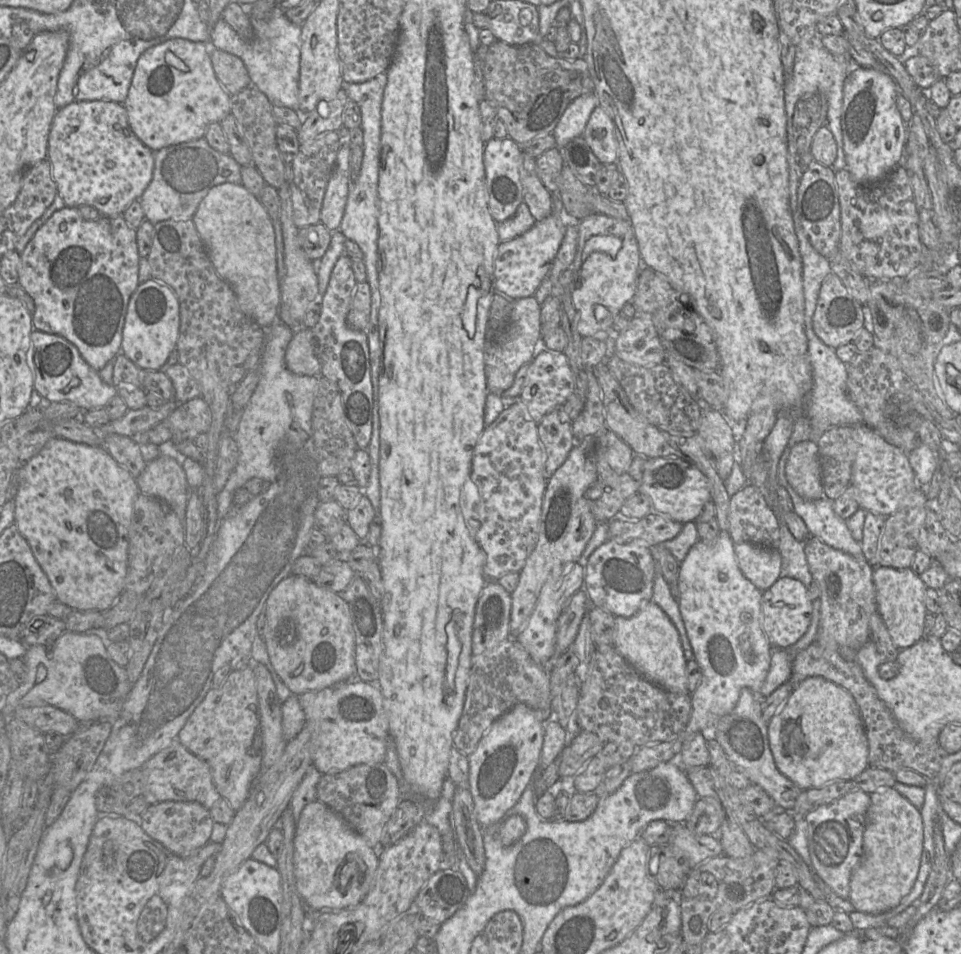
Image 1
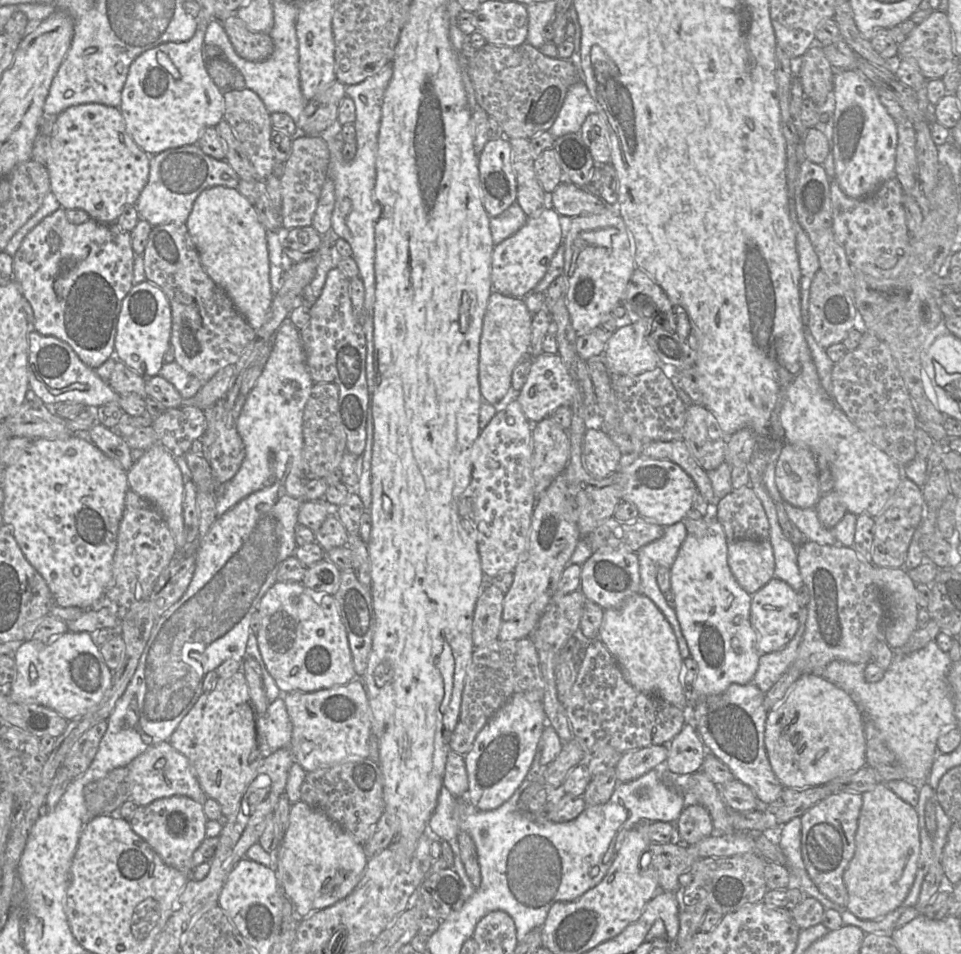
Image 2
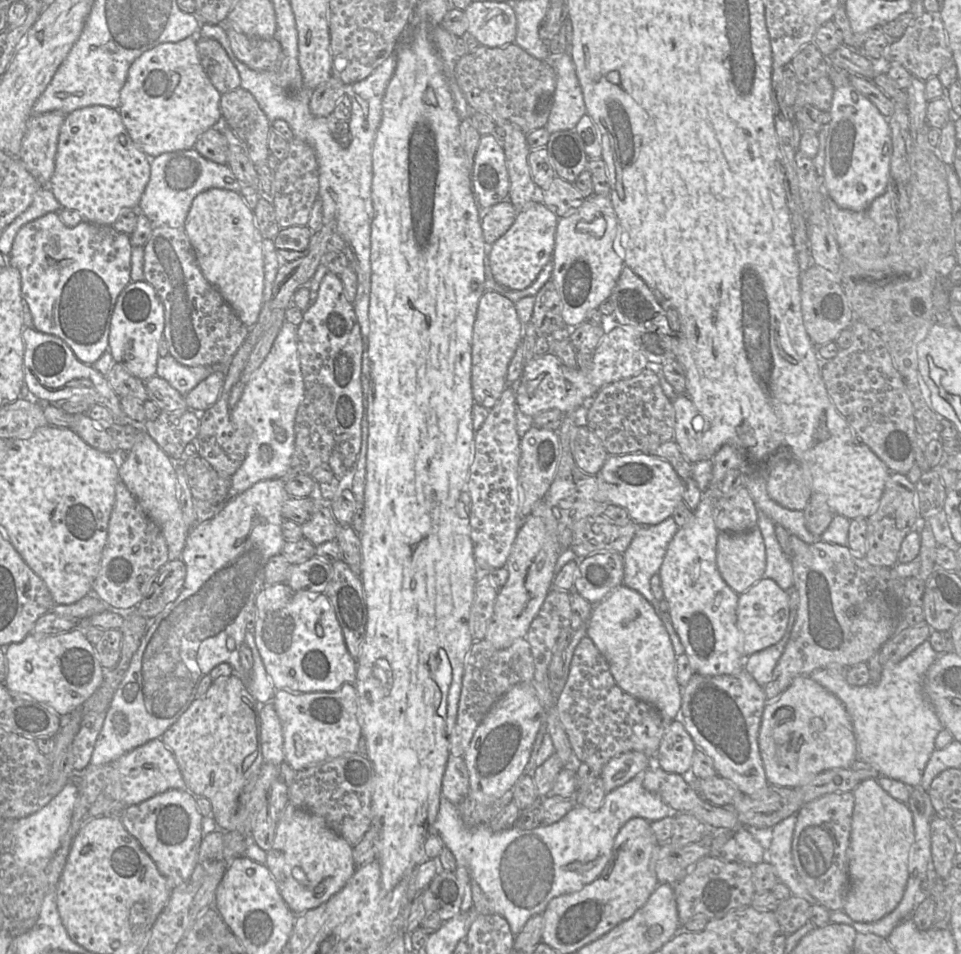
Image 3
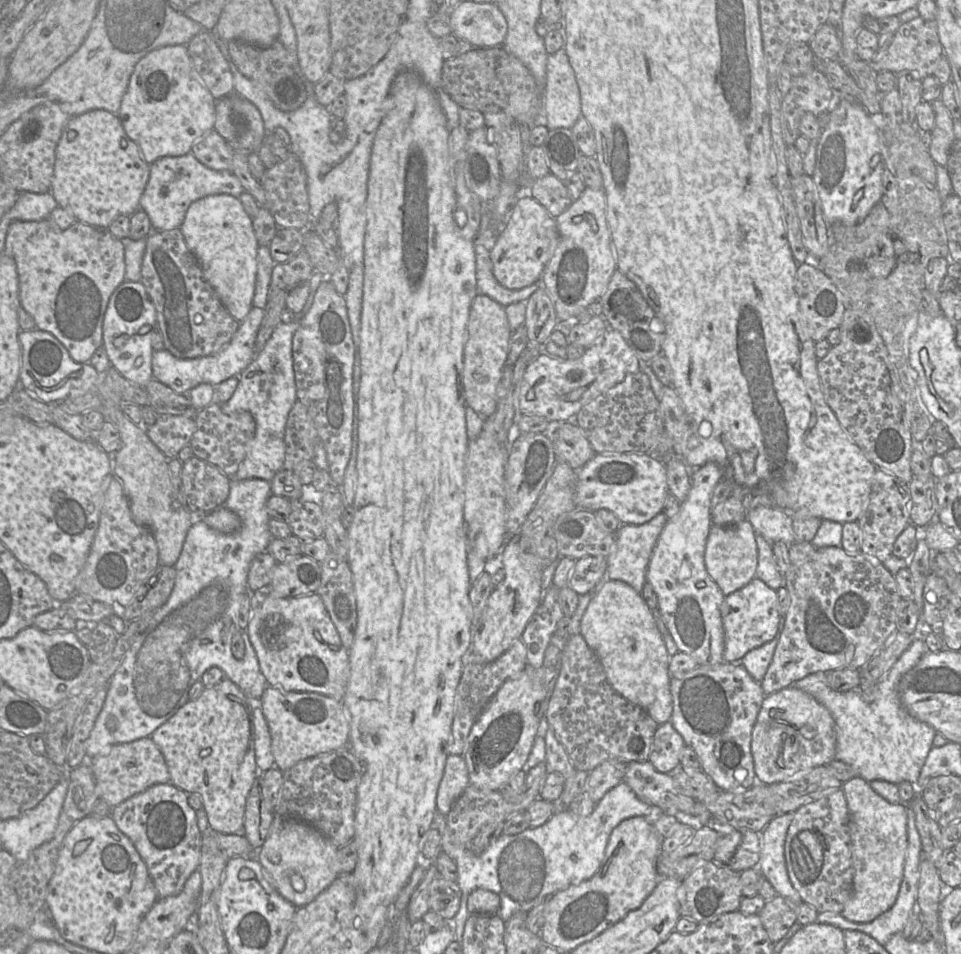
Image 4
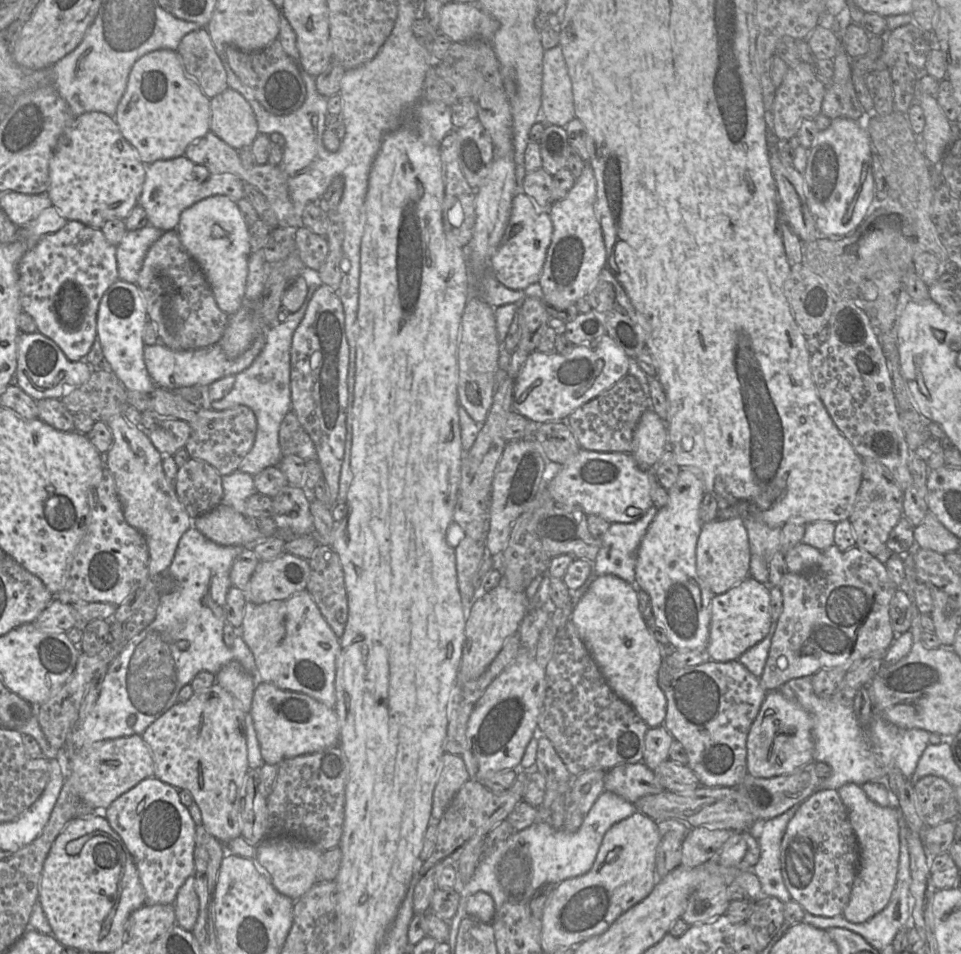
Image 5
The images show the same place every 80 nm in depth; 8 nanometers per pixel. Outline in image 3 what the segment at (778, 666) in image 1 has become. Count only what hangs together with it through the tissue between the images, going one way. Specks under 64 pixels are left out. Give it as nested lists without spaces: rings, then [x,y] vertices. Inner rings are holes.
[[[785,633],[783,638],[776,644],[761,651],[751,654],[744,662],[744,669],[764,688],[773,674],[791,633]]]

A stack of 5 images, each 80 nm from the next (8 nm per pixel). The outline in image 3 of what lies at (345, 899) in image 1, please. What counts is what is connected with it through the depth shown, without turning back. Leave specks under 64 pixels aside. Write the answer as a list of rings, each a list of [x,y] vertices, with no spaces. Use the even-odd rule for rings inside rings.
[[[287,804],[277,822],[273,844],[266,851],[265,865],[286,905],[295,915],[301,915],[327,902],[353,876],[357,866],[352,848],[323,818]]]

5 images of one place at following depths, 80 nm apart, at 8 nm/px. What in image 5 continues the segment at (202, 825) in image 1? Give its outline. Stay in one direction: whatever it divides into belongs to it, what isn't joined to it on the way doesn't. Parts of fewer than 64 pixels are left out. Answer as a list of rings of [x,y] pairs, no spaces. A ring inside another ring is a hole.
[[[155,777],[146,778],[102,812],[134,860],[145,893],[145,905],[174,904],[179,889],[195,871],[196,825],[188,807],[180,801],[179,791]]]

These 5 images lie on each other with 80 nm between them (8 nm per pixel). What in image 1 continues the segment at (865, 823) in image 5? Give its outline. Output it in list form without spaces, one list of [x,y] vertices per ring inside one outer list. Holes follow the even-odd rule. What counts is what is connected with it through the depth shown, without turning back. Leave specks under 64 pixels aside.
[[[893,787],[869,795],[862,855],[850,876],[848,899],[858,912],[879,914],[896,907],[915,883],[923,850],[923,821],[920,810]]]

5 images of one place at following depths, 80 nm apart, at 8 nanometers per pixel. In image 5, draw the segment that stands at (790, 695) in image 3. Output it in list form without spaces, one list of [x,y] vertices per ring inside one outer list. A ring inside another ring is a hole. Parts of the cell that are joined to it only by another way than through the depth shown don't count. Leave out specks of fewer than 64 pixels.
[[[779,690],[769,691],[762,702],[747,737],[747,770],[758,778],[770,778],[793,772],[813,761],[813,722],[810,714]]]

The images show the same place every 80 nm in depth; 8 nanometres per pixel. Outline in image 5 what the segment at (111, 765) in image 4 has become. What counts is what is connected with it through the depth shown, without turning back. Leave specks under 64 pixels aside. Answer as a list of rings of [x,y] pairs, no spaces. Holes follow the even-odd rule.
[[[141,735],[97,741],[78,750],[67,765],[66,779],[72,781],[81,799],[98,811],[105,811],[122,794],[154,776],[153,759]]]

